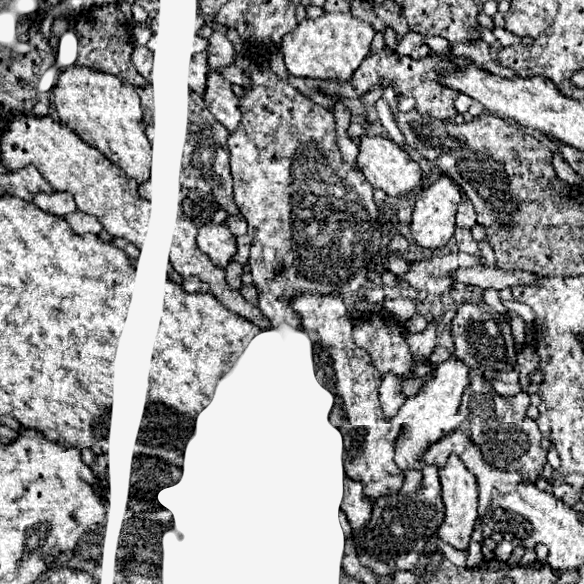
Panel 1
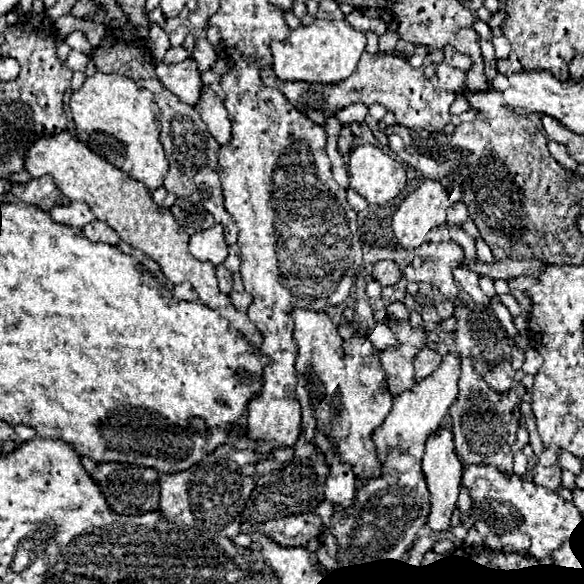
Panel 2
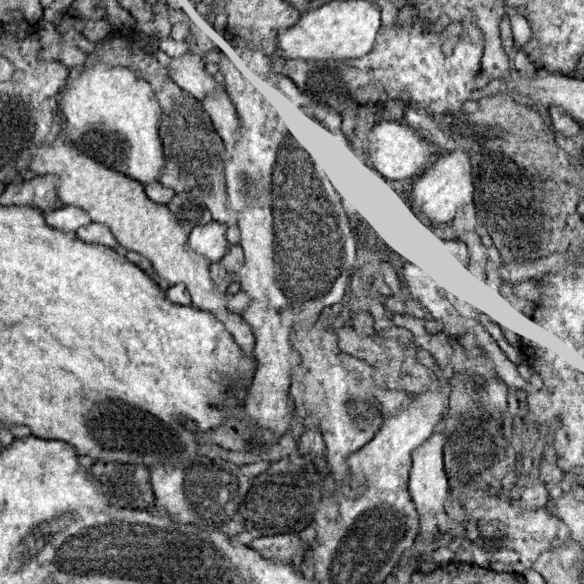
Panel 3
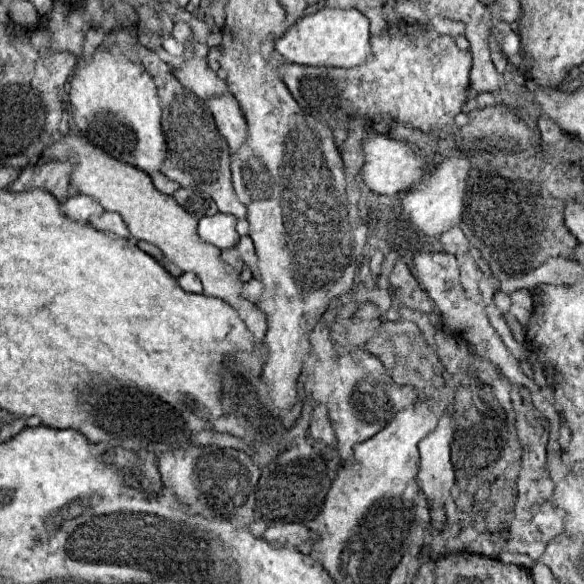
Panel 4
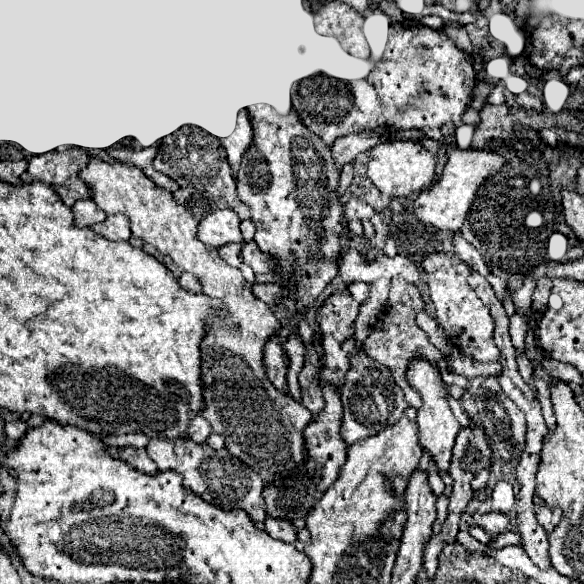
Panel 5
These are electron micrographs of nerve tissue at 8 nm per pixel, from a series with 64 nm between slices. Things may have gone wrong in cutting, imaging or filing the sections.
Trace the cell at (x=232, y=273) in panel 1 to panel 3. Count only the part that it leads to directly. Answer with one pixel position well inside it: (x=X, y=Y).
(x=222, y=277)

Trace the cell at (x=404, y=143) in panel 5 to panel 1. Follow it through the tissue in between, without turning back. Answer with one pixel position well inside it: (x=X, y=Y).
(x=387, y=167)

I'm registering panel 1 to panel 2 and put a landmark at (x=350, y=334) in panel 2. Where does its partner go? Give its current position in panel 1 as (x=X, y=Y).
(x=362, y=325)

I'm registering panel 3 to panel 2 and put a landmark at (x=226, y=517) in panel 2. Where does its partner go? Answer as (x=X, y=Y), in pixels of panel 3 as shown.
(x=222, y=516)

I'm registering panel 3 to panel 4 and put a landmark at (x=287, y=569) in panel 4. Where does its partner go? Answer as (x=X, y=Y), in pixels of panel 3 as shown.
(x=278, y=578)

